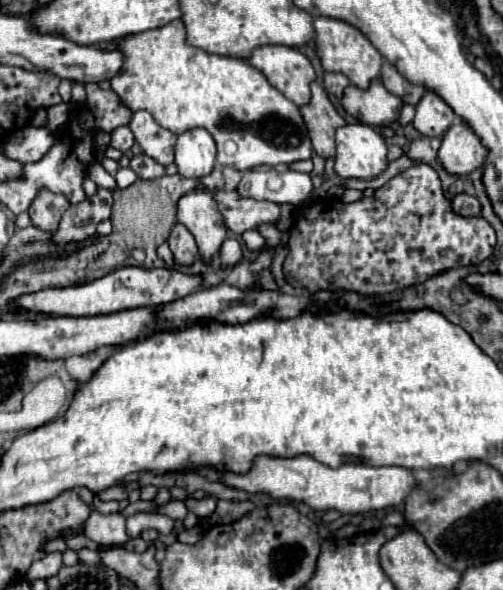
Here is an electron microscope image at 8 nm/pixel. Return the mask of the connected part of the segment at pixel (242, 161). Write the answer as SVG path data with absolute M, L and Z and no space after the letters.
M172 20L166 26L144 30L138 34L128 34L118 40L112 40L104 46L106 52L118 50L124 54L124 64L118 76L110 80L112 90L120 96L126 108L146 110L154 116L154 120L174 132L186 132L190 128L206 128L218 146L218 164L230 166L240 172L256 168L256 166L278 166L278 164L292 164L298 160L306 160L312 156L312 144L306 130L306 122L300 114L300 108L286 100L282 92L278 92L266 76L254 68L248 60L240 58L226 58L208 54L200 48L186 44L186 26L182 20Z

